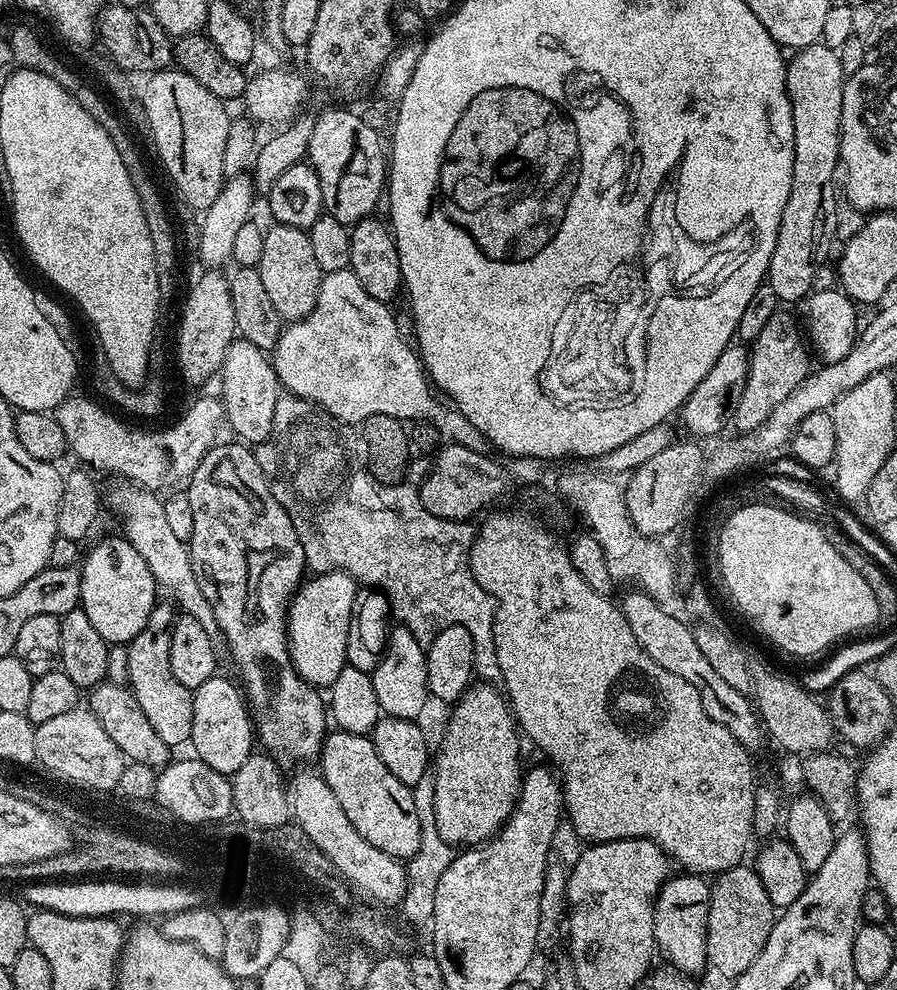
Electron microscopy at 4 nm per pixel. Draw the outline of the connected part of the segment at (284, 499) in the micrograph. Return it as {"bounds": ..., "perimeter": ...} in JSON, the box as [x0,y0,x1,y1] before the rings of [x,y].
{"bounds":[254,391,500,682],"perimeter":[[[285,391],[283,394],[277,395],[276,405],[274,406],[274,418],[272,419],[272,434],[266,439],[259,441],[254,448],[256,461],[258,466],[262,466],[264,477],[268,480],[270,486],[270,494],[274,494],[274,498],[278,498],[278,502],[286,510],[286,514],[290,518],[290,522],[294,522],[294,530],[298,534],[298,542],[302,542],[302,550],[304,551],[305,565],[313,573],[322,572],[344,572],[356,581],[357,585],[367,587],[372,590],[379,590],[388,597],[388,606],[393,617],[396,616],[403,627],[410,630],[410,634],[414,634],[414,638],[418,638],[421,642],[433,640],[435,636],[442,630],[446,630],[446,626],[466,626],[466,630],[470,630],[470,638],[474,638],[474,672],[481,681],[496,682],[500,680],[500,668],[498,667],[498,654],[494,650],[494,642],[492,641],[492,627],[494,626],[494,601],[492,597],[486,594],[486,590],[482,590],[482,586],[478,586],[478,582],[472,577],[472,571],[468,569],[468,549],[472,546],[473,529],[467,523],[457,522],[455,520],[443,520],[434,514],[430,514],[424,509],[419,502],[412,502],[408,512],[403,512],[400,508],[395,508],[386,497],[383,496],[381,485],[372,479],[372,473],[365,467],[356,468],[356,458],[362,452],[362,436],[353,425],[345,424],[331,416],[327,412],[321,410],[310,400],[303,400],[300,396],[295,396],[293,392]]]}

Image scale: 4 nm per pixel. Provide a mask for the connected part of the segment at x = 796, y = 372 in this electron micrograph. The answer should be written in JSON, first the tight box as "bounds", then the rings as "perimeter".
{"bounds":[734,310,810,434],"perimeter":[[[778,310],[774,318],[766,322],[762,334],[751,341],[748,377],[745,378],[744,386],[734,404],[737,433],[747,434],[761,428],[770,418],[770,414],[774,414],[774,410],[778,410],[778,406],[782,406],[782,402],[786,402],[786,398],[790,398],[790,394],[798,390],[798,386],[810,374],[808,354],[810,355],[810,348],[802,335],[801,325],[799,328],[784,310]]]}

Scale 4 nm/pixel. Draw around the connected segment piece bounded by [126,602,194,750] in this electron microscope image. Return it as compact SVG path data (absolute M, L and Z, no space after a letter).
M157 602L152 608L148 625L126 645L128 650L127 687L137 699L143 714L146 714L151 729L172 750L176 750L179 744L187 745L191 741L194 726L194 702L192 701L193 689L182 686L182 682L174 678L174 670L170 670L170 634L174 608L171 603L168 604Z

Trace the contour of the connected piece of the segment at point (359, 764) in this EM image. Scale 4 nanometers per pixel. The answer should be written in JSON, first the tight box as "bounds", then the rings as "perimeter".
{"bounds":[318,730,421,862],"perimeter":[[[339,730],[329,731],[324,737],[324,748],[320,751],[318,768],[330,786],[330,790],[334,790],[338,802],[342,802],[342,810],[346,810],[346,818],[350,818],[354,830],[358,830],[358,834],[362,834],[362,838],[366,838],[370,846],[395,856],[401,862],[407,862],[416,855],[416,851],[420,848],[421,831],[413,789],[407,784],[398,782],[398,778],[394,778],[394,774],[386,770],[386,762],[378,758],[378,750],[367,735],[359,736],[353,732]]]}

